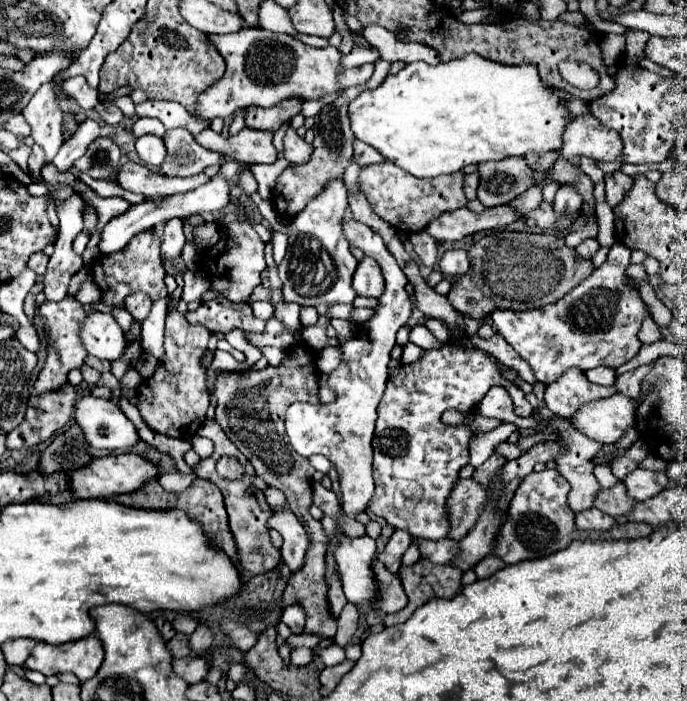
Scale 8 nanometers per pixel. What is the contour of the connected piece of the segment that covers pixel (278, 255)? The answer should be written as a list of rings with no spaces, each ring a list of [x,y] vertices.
[[[274,232],[272,235],[272,244],[273,258],[276,265],[279,265],[287,253],[288,236],[286,234]]]

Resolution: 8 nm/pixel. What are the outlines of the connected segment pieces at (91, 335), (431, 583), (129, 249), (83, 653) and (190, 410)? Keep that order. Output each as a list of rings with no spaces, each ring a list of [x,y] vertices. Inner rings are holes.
[[[89,312],[79,328],[79,338],[89,354],[105,360],[121,358],[127,346],[123,328],[105,312]]]
[[[421,560],[411,568],[401,566],[399,578],[409,602],[403,610],[387,614],[383,624],[395,626],[405,622],[419,606],[433,598],[453,598],[461,588],[461,574],[463,572],[455,570],[455,566],[435,566],[427,560]],[[433,570],[437,570],[439,574],[433,574]]]
[[[141,232],[141,234],[135,234],[135,238],[123,250],[119,250],[119,254],[101,254],[91,264],[93,280],[101,290],[101,302],[111,308],[125,308],[123,298],[127,298],[127,294],[133,294],[133,292],[143,292],[151,300],[167,298],[169,292],[163,284],[165,268],[161,262],[159,248],[161,248],[161,240],[157,238],[157,234]]]
[[[91,634],[87,638],[67,642],[67,644],[47,644],[47,642],[37,642],[37,646],[31,650],[31,656],[27,658],[25,666],[29,670],[37,670],[45,676],[61,674],[61,672],[71,672],[75,674],[81,682],[87,682],[93,678],[103,664],[105,652],[101,640]]]
[[[177,310],[167,312],[165,324],[165,356],[157,364],[151,378],[145,378],[137,388],[137,410],[143,422],[157,434],[165,434],[169,438],[191,440],[201,424],[205,422],[205,414],[209,408],[209,394],[205,388],[205,370],[201,358],[207,350],[209,330],[203,326],[191,326],[183,314]]]

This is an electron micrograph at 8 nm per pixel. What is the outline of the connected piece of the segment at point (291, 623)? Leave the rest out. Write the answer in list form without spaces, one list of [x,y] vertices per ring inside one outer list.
[[[287,606],[287,608],[283,608],[281,620],[291,628],[293,634],[303,634],[305,618],[303,618],[303,610],[299,606]]]

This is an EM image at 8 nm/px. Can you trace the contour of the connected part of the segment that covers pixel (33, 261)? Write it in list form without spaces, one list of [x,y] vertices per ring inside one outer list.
[[[35,252],[31,258],[29,258],[29,268],[35,270],[39,276],[45,274],[47,270],[47,262],[49,262],[49,256],[45,252]]]

